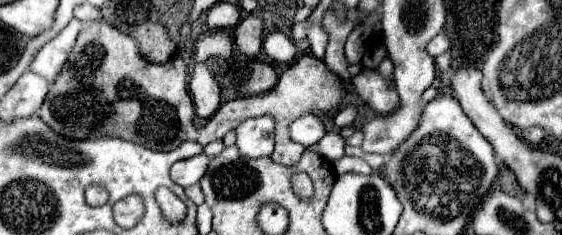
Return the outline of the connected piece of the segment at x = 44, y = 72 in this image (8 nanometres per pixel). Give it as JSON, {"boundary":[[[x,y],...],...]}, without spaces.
{"boundary":[[[72,18],[70,24],[56,38],[52,38],[46,46],[42,46],[42,50],[36,54],[34,62],[30,64],[30,70],[52,82],[54,76],[58,76],[58,72],[62,70],[62,64],[66,64],[66,56],[70,54],[70,48],[74,46],[80,28],[82,22]]]}

